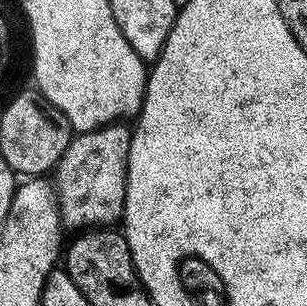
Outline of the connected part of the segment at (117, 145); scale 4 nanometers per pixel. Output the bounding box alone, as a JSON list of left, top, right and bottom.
[56,126,131,230]

